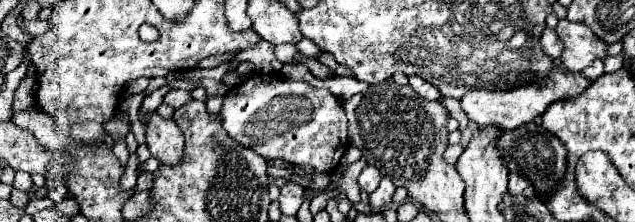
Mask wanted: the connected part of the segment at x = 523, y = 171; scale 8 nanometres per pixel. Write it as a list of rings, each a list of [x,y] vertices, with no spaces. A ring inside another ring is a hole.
[[[529,122],[525,126],[519,126],[517,130],[501,130],[497,136],[497,148],[501,156],[507,158],[505,162],[509,172],[527,178],[533,184],[537,198],[545,202],[549,194],[559,190],[565,176],[565,166],[567,166],[565,146],[553,134],[545,134],[545,130],[541,130],[541,124]]]

